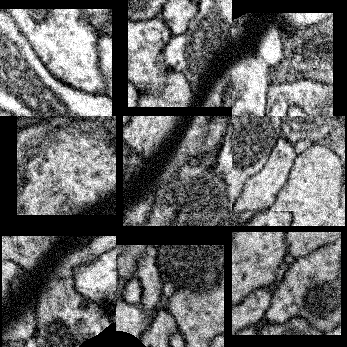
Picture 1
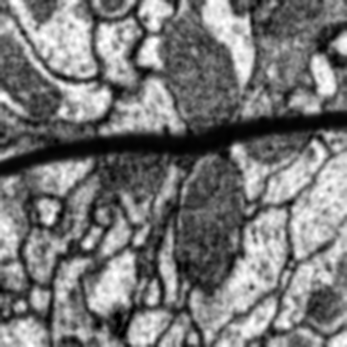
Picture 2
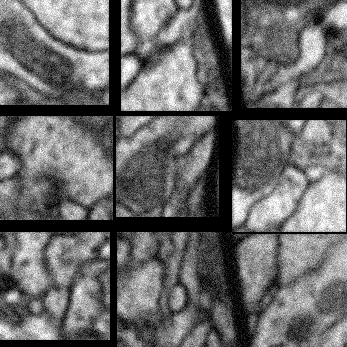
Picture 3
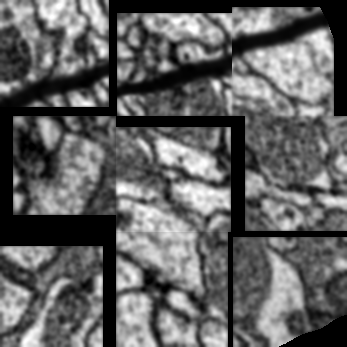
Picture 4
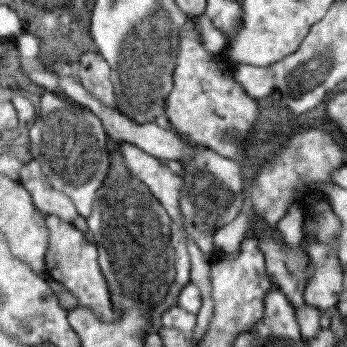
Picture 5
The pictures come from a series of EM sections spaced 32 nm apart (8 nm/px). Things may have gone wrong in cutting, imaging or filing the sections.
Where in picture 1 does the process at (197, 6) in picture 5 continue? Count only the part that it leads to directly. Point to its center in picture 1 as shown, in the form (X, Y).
(176, 13)

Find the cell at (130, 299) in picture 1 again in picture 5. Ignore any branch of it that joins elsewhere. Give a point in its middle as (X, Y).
(189, 298)

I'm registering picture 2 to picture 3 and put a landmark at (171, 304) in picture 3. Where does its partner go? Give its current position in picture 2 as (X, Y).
(145, 299)

